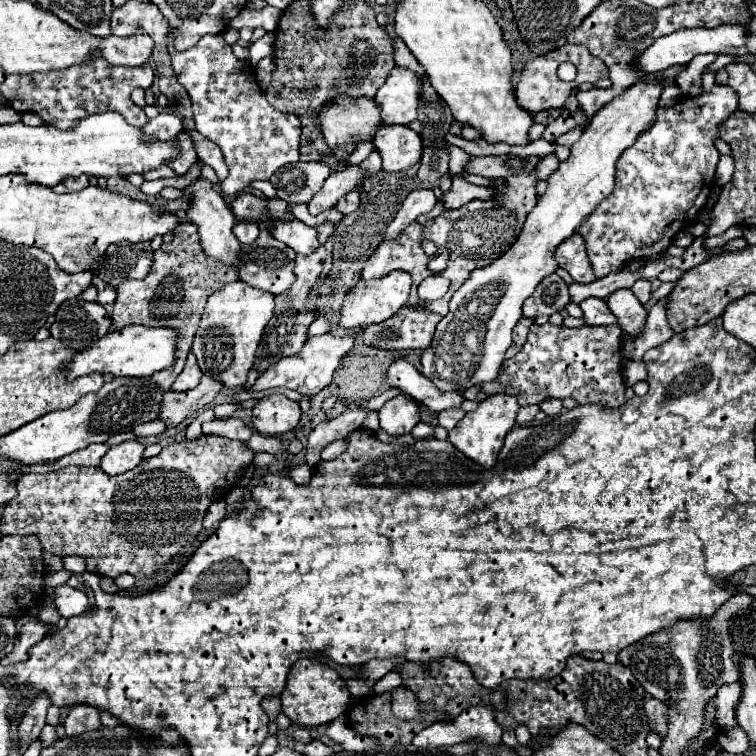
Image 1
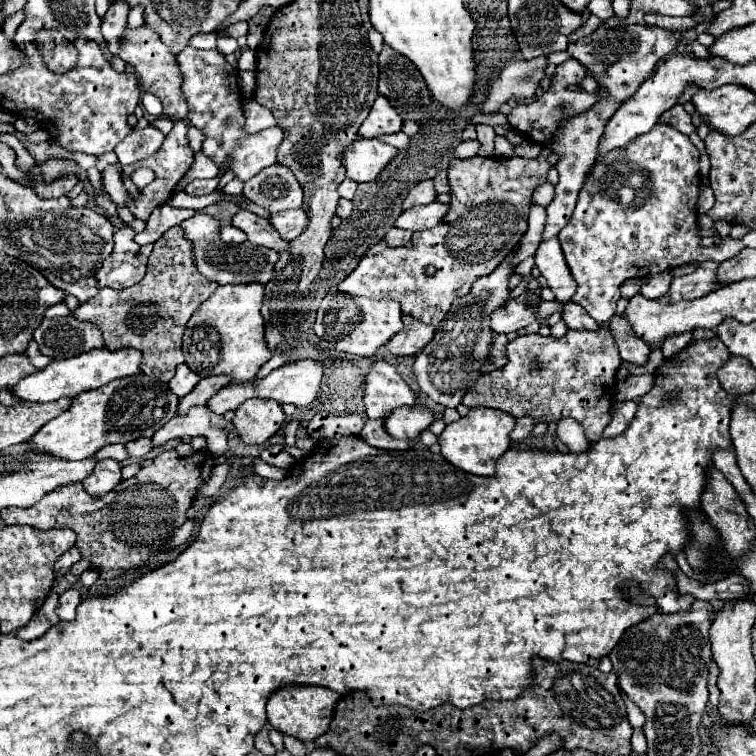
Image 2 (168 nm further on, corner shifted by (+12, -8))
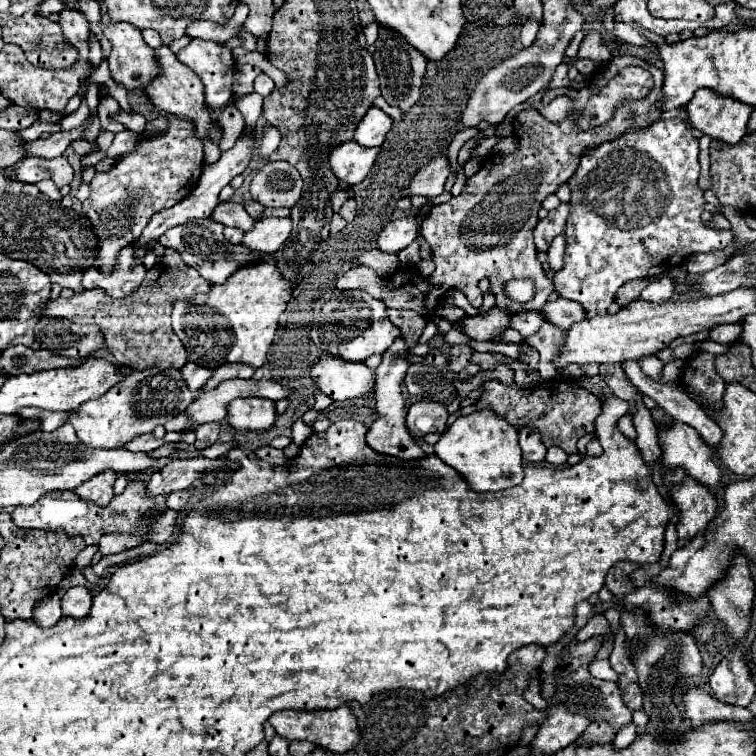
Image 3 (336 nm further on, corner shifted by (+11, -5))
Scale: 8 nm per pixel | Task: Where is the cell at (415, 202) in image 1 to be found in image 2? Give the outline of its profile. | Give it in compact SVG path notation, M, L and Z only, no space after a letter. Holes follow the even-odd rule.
M430 179L418 183L404 199L404 205L402 205L402 211L414 207L414 205L428 205L428 201L434 201L436 199L436 191L434 191L434 185Z

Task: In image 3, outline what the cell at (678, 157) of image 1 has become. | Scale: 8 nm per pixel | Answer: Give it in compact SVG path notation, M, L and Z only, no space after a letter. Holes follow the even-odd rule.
M671 118L671 120L659 120L653 126L647 126L645 130L637 130L631 134L625 134L621 138L615 138L611 142L605 142L597 148L593 148L589 154L585 154L581 158L581 164L577 168L577 172L573 174L573 178L569 180L569 188L571 188L571 210L569 210L569 218L567 218L567 250L565 250L565 264L561 268L561 272L557 272L553 276L555 282L555 290L561 298L567 300L575 300L579 302L585 312L587 318L593 316L605 316L607 308L611 306L611 302L615 300L615 292L629 280L635 278L653 278L653 276L661 276L677 266L683 264L683 260L695 252L711 252L711 250L723 250L727 246L733 244L733 234L727 234L725 230L717 232L711 228L705 228L701 222L701 214L705 210L705 196L703 190L697 186L697 178L699 178L699 140L689 132L687 124L679 118Z

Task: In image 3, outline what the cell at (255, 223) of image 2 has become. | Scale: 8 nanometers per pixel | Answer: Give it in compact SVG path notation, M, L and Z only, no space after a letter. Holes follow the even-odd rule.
M221 202L215 206L213 214L209 216L213 222L219 222L223 226L233 226L233 228L241 228L251 230L253 228L253 218L249 218L249 214L245 212L245 208L237 202Z

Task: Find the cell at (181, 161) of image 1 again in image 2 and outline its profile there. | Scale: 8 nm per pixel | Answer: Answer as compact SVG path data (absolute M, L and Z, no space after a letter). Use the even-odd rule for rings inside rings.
M176 121L174 127L172 127L172 131L166 135L162 147L160 147L152 157L124 167L124 187L126 187L126 191L128 191L130 195L140 195L140 201L128 207L128 209L134 213L136 219L144 219L144 221L146 221L146 219L150 217L150 213L152 213L154 207L166 203L166 201L170 199L170 195L174 193L176 183L178 183L178 181L182 179L182 175L190 169L190 165L192 165L192 161L194 161L194 153L192 153L190 145L188 145L186 129L188 129L188 123L186 123L186 121ZM138 167L150 167L150 169L154 171L154 175L156 175L156 179L154 179L150 185L146 185L144 189L138 189L138 187L132 183L132 179L130 179L130 175L132 175Z

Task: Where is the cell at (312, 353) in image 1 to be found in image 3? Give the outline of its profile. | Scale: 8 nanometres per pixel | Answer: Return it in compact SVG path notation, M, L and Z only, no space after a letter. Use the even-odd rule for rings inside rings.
M231 378L231 380L225 380L221 382L217 388L213 390L207 390L207 392L201 392L179 416L171 418L167 424L165 424L165 430L167 432L187 432L195 426L201 426L201 424L207 424L207 422L219 422L227 416L227 404L235 398L241 398L241 396L261 396L261 398L269 398L269 400L281 400L289 394L287 388L283 388L281 384L277 382L271 382L271 380L241 380L241 378Z

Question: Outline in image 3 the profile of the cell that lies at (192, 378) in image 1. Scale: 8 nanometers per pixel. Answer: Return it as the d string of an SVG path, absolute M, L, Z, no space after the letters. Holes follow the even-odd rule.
M187 362L187 364L181 368L181 374L183 374L189 390L191 390L191 392L197 392L197 390L201 390L201 388L207 384L207 380L213 376L213 370L203 368L203 366L197 366L195 362Z

